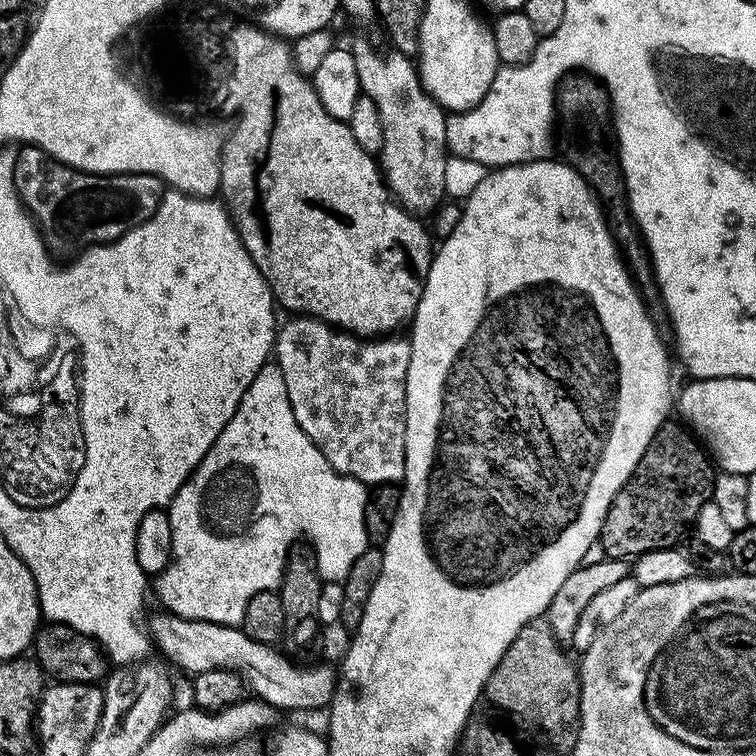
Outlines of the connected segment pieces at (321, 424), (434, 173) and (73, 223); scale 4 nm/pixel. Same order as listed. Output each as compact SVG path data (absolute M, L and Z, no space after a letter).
M303 314L293 315L292 320L288 320L279 325L276 333L276 343L274 345L274 362L282 370L282 378L286 378L286 394L290 394L290 406L298 426L322 450L326 462L334 466L336 472L344 476L352 476L358 482L366 486L379 486L381 484L399 485L404 479L406 470L406 418L404 417L404 407L406 406L406 374L410 366L410 350L412 349L411 339L400 337L400 334L389 334L383 338L361 338L354 336L350 332L342 332L339 328L333 328L332 325L314 319L313 316Z
M356 40L350 44L354 58L354 67L358 69L358 82L363 95L374 101L378 106L378 118L382 118L382 146L378 153L380 175L388 185L397 204L417 217L435 213L440 208L446 193L446 164L450 157L446 142L446 122L448 116L420 81L417 65L409 57L395 50L388 50L383 56L368 40Z
M24 146L15 153L14 186L36 222L49 253L79 253L97 244L109 244L144 224L158 210L166 191L163 180L141 172L96 176L80 172L48 156L40 148Z

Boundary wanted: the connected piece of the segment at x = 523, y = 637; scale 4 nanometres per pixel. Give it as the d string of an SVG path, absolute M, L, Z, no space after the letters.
M547 622L522 626L490 674L486 700L504 712L532 712L533 722L552 739L551 747L568 754L580 729L580 673L564 652Z

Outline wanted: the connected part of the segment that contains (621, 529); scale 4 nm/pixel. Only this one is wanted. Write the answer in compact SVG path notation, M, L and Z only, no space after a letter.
M666 422L654 434L650 446L646 446L646 454L638 462L634 474L614 494L610 502L610 510L606 510L606 518L600 527L599 541L605 548L607 559L626 560L632 562L648 551L662 551L664 548L676 548L684 535L696 523L698 510L709 503L712 498L712 482L714 464L709 453L702 447L701 441L683 423Z

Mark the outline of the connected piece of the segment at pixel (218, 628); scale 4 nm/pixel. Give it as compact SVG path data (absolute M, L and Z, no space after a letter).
M160 610L149 624L147 621L146 632L155 651L160 651L169 665L177 664L182 671L189 674L206 670L236 672L244 680L247 691L255 699L265 700L268 705L277 710L283 708L324 710L331 705L332 696L336 692L338 672L335 667L327 668L324 664L312 664L307 668L304 664L295 664L292 661L295 659L285 654L279 647L254 642L254 638L246 635L243 627L240 626L191 620L176 616L167 610Z

